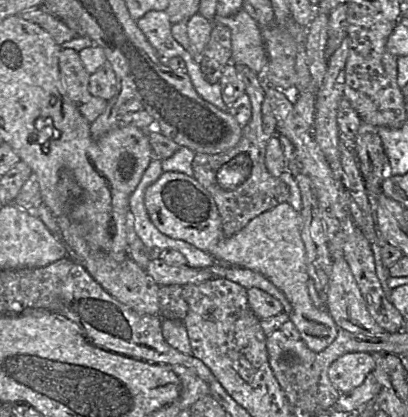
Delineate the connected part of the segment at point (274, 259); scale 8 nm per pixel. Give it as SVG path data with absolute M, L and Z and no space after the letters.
M282 203L252 219L240 231L224 237L210 254L215 263L227 261L233 266L253 270L264 275L285 296L291 305L290 321L300 333L301 341L314 351L321 352L337 337L339 328L330 314L312 303L308 292L306 250L301 237L303 218L289 203Z

